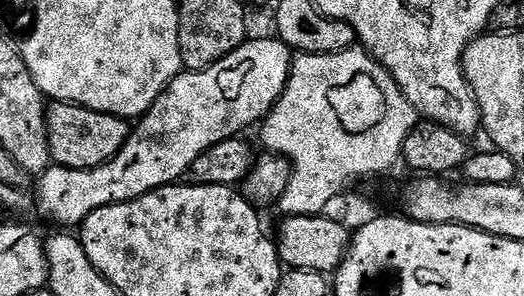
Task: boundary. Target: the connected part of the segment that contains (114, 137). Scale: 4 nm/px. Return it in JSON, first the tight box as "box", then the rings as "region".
{"box":[47,102,132,168],"region":[[[51,102],[47,106],[47,138],[52,161],[60,168],[96,168],[109,162],[119,153],[121,146],[131,137],[132,125],[122,116],[111,116],[107,112],[98,112],[92,108],[82,108],[80,104]]]}

